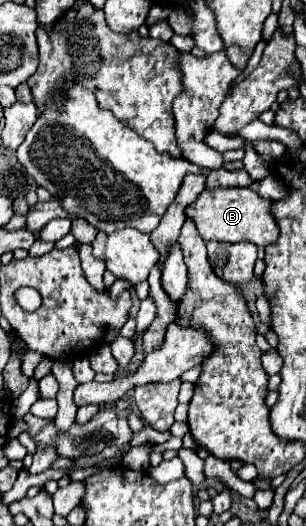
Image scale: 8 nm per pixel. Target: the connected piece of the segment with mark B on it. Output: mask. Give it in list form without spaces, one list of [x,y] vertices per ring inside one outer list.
[[[220,188],[220,190],[204,190],[196,202],[192,202],[186,210],[186,218],[192,220],[204,238],[204,242],[210,240],[222,240],[222,242],[252,242],[260,248],[266,248],[268,244],[274,244],[280,230],[276,226],[276,220],[270,216],[270,200],[262,200],[252,188]]]

